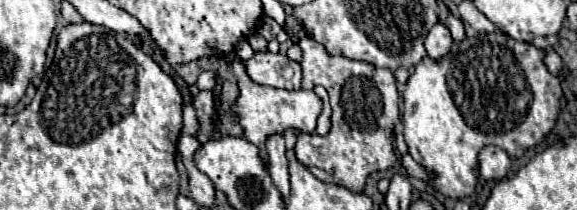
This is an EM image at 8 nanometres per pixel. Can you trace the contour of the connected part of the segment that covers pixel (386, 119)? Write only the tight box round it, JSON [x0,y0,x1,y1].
[296,38,400,192]

